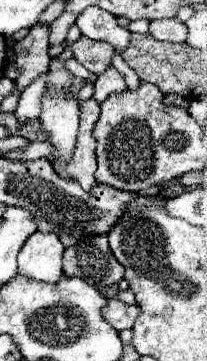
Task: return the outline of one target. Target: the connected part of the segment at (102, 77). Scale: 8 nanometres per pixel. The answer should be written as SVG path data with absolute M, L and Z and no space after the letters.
M111 66L111 68L107 68L103 74L99 74L99 78L97 78L97 82L95 82L95 94L93 94L93 98L99 102L99 104L103 104L109 96L113 96L113 94L119 94L119 92L125 92L125 80L123 80L123 76Z

